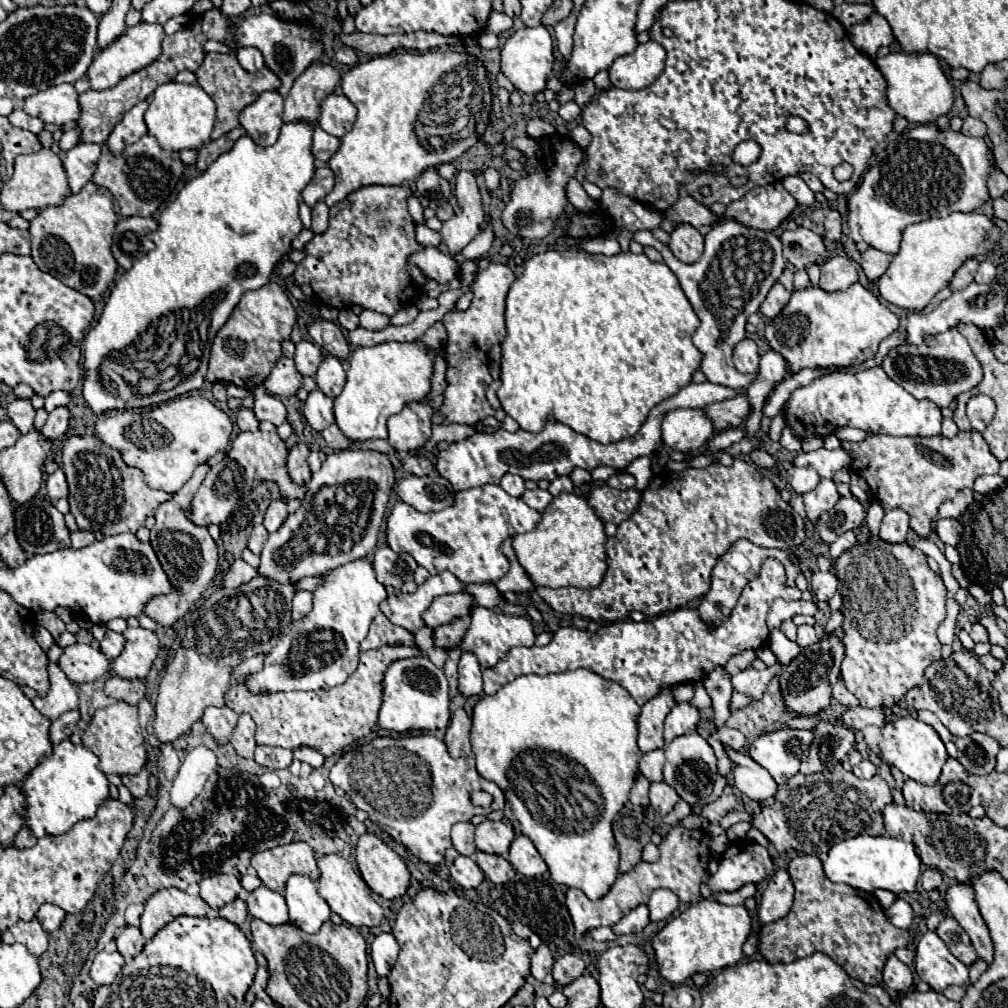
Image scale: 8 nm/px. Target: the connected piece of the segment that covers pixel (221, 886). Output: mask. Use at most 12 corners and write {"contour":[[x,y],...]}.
{"contour":[[212,875],[200,881],[200,897],[224,907],[242,893],[236,875]]}

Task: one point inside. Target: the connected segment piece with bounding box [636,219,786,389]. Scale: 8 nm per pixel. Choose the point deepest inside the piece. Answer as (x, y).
(723, 297)

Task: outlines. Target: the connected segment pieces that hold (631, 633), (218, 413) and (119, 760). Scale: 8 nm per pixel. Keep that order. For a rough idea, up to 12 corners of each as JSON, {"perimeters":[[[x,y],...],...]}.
{"perimeters":[[[766,559],[710,631],[696,609],[560,627],[484,671],[494,695],[520,675],[588,669],[638,705],[768,643],[774,599],[796,597]],[[202,395],[94,421],[104,447],[170,495],[228,447]],[[98,709],[82,733],[104,773],[136,775],[146,763],[138,709]]]}

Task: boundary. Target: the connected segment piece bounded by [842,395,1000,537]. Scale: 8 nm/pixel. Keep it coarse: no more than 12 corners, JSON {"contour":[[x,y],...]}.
{"contour":[[990,397],[954,439],[844,441],[884,509],[928,537],[942,501],[998,473]]}

